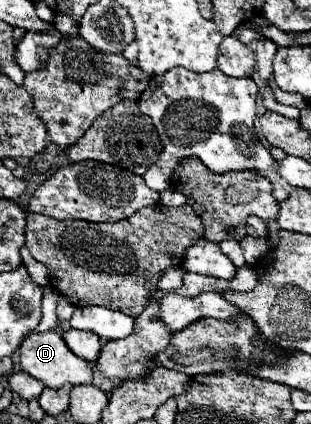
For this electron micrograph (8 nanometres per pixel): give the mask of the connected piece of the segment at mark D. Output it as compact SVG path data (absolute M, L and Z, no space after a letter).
M48 330L48 332L32 332L24 338L20 346L20 364L26 374L32 378L38 378L48 388L60 388L64 384L92 384L92 364L72 354L72 350L66 348L66 342L62 338L62 330Z

